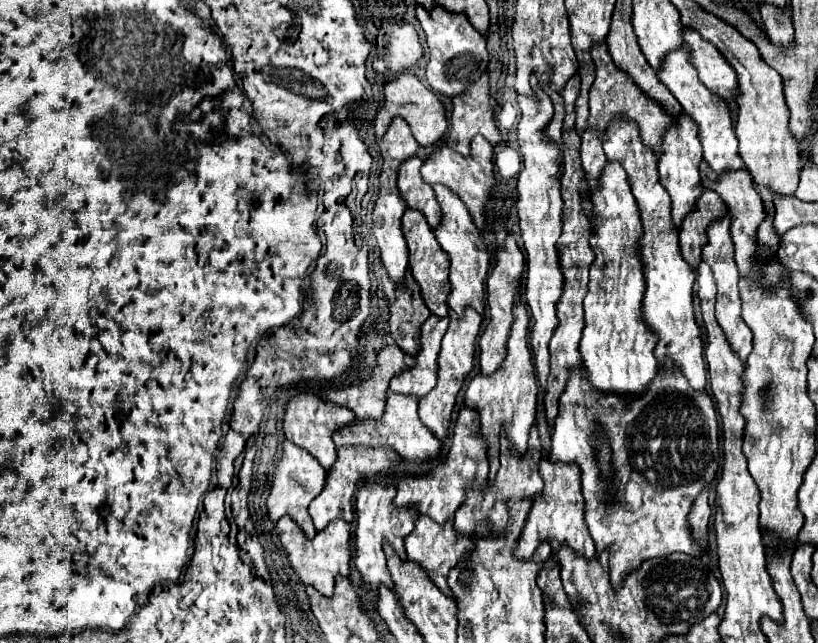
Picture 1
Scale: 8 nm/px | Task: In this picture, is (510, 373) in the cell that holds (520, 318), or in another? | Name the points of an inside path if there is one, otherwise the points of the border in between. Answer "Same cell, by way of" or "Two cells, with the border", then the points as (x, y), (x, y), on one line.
Same cell, by way of (515, 346)

